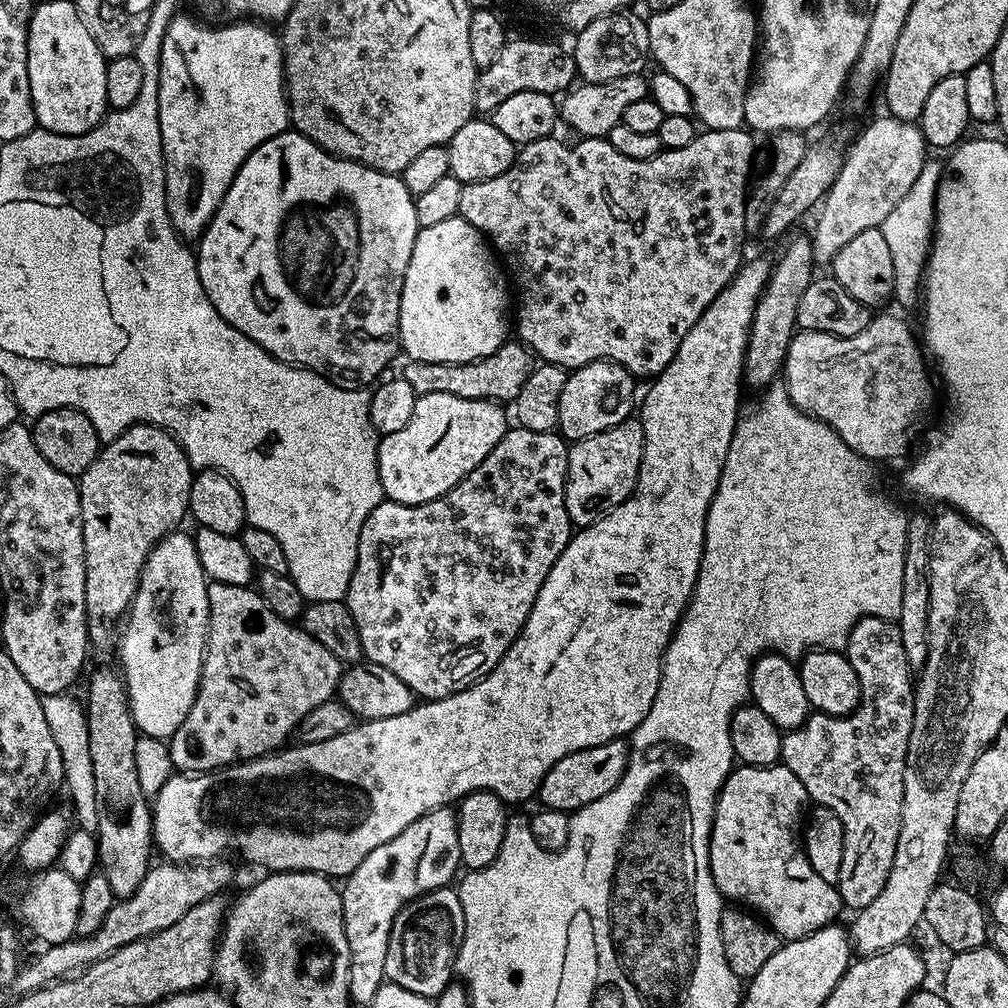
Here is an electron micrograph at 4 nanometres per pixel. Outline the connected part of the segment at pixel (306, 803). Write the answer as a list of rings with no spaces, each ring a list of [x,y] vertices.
[[[752,260],[741,263],[734,278],[706,306],[702,318],[694,326],[690,326],[690,334],[682,338],[674,358],[660,371],[659,376],[651,381],[648,393],[643,393],[638,404],[638,418],[644,431],[644,453],[640,463],[640,473],[636,479],[636,489],[630,493],[616,508],[611,508],[604,516],[592,524],[585,524],[573,535],[571,542],[562,550],[558,562],[546,574],[546,582],[542,582],[542,590],[538,590],[538,598],[522,626],[520,636],[508,647],[506,654],[487,672],[477,684],[471,684],[458,694],[450,694],[441,700],[430,700],[417,703],[415,708],[406,710],[406,714],[398,714],[398,718],[382,718],[381,720],[365,720],[357,723],[346,734],[338,734],[338,738],[329,738],[326,742],[313,744],[297,743],[296,748],[285,746],[266,756],[253,760],[241,760],[238,764],[230,764],[227,768],[217,768],[215,772],[199,774],[173,774],[154,796],[152,809],[152,839],[155,847],[165,852],[172,862],[208,862],[220,858],[223,852],[237,852],[244,860],[252,864],[261,864],[272,872],[318,872],[329,878],[347,878],[372,850],[378,850],[386,842],[398,838],[406,826],[418,822],[422,814],[435,808],[455,805],[471,792],[493,792],[499,800],[509,806],[520,804],[537,795],[542,778],[560,758],[566,754],[574,754],[574,750],[586,750],[590,746],[602,746],[611,740],[627,737],[650,714],[650,706],[654,706],[654,698],[658,694],[658,686],[664,669],[664,651],[676,632],[678,622],[688,609],[688,599],[698,578],[698,570],[704,553],[704,531],[706,530],[706,514],[710,510],[710,502],[716,493],[716,487],[722,474],[722,466],[726,462],[726,454],[730,450],[732,435],[736,422],[741,415],[740,388],[744,384],[744,359],[750,338],[750,326],[754,318],[756,304],[764,292],[770,271],[769,261]]]

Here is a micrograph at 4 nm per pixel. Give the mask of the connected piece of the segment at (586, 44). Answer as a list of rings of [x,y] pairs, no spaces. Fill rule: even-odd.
[[[632,10],[611,12],[608,16],[590,22],[590,26],[575,33],[576,45],[570,48],[572,61],[576,64],[576,75],[585,84],[614,82],[614,78],[639,76],[645,70],[644,63],[649,63],[650,38],[648,22],[642,15],[635,16]]]

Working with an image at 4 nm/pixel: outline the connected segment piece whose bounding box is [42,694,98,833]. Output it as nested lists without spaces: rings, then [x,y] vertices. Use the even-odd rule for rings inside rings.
[[[61,694],[43,697],[42,710],[46,714],[50,734],[54,734],[58,754],[62,754],[64,784],[66,792],[68,788],[69,794],[72,795],[72,802],[76,810],[76,816],[74,812],[75,823],[86,831],[95,833],[98,826],[98,790],[95,789],[94,762],[90,762],[90,730],[85,705],[81,701],[79,704],[72,694]]]

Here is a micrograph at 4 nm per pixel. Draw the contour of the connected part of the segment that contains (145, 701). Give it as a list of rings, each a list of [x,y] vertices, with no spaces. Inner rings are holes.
[[[177,530],[168,533],[164,539],[160,540],[154,546],[154,550],[146,558],[144,568],[140,571],[140,585],[136,591],[136,597],[132,600],[132,606],[126,613],[128,620],[128,629],[123,629],[122,635],[118,640],[118,657],[120,656],[119,667],[122,669],[124,685],[128,687],[128,705],[132,708],[132,717],[136,723],[137,729],[143,735],[152,736],[155,739],[167,741],[182,726],[186,714],[190,714],[190,706],[196,697],[196,691],[200,685],[200,675],[204,665],[204,647],[208,641],[208,585],[210,581],[202,570],[202,562],[198,560],[198,550],[196,549],[195,539],[188,536],[184,530]]]

